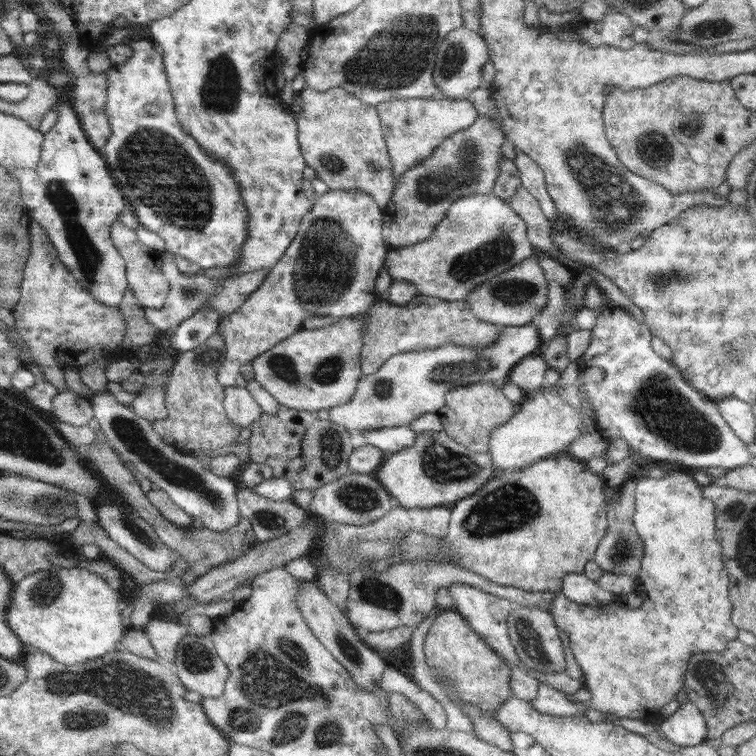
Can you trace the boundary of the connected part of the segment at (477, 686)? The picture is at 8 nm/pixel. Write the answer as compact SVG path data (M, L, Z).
M454 608L442 609L438 612L436 620L434 620L434 623L430 626L430 630L426 634L423 649L431 672L444 675L444 677L450 677L452 685L458 691L458 697L476 707L480 707L484 713L497 715L500 705L508 697L512 696L512 690L510 690L511 668L506 660L498 656L476 632L471 630L466 620L460 614L457 614Z

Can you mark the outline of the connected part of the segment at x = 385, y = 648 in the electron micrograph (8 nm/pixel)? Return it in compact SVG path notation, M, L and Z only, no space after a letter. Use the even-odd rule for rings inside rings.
M401 627L372 633L365 629L356 629L357 635L364 644L375 651L387 662L393 660L393 653L410 643L415 627Z

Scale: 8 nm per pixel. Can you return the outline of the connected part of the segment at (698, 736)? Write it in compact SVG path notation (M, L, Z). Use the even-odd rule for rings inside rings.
M688 701L672 715L662 720L660 731L676 746L696 746L708 738L708 728L702 712Z

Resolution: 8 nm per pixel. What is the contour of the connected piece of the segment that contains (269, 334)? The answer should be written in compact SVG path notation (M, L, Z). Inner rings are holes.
M329 188L317 197L312 210L302 218L290 246L271 268L264 283L249 294L248 299L236 311L221 317L218 331L224 335L226 356L216 373L218 382L224 387L246 387L248 380L244 379L238 368L303 328L302 322L307 317L326 315L339 320L367 312L378 300L375 281L390 249L382 238L383 226L383 210L366 192L358 188Z

